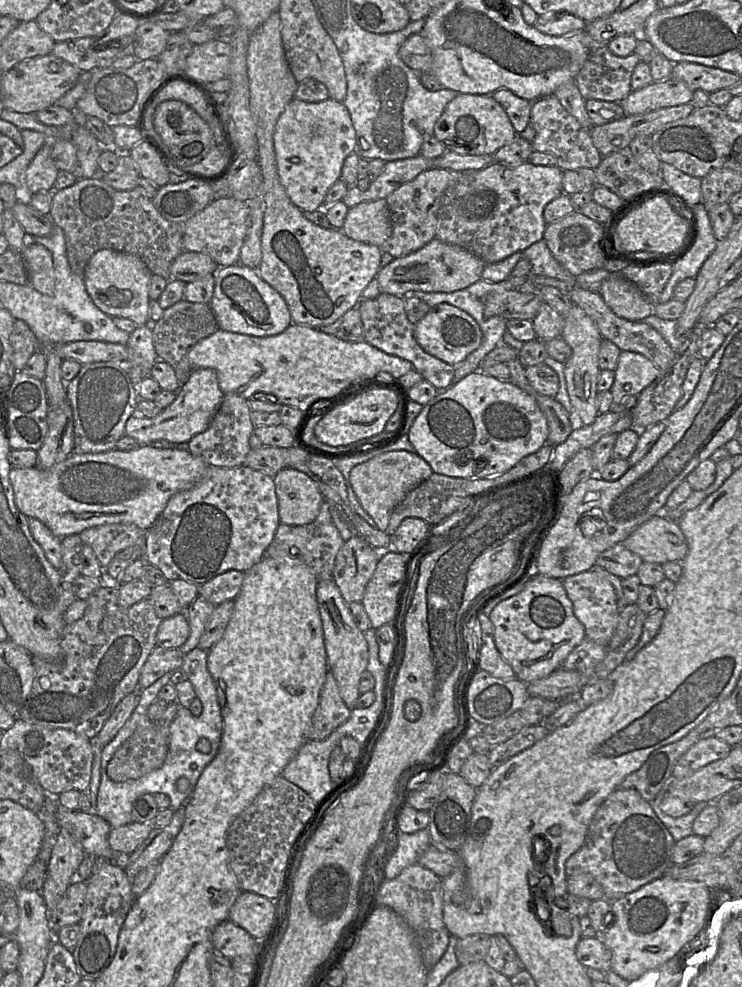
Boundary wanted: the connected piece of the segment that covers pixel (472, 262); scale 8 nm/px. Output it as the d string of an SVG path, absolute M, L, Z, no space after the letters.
M435 237L419 250L395 258L388 265L381 267L377 279L382 292L396 296L404 296L410 291L450 293L479 281L485 265L470 251L442 242Z

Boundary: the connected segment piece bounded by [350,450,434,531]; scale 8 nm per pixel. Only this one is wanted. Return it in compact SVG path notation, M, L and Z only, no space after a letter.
M396 450L353 467L350 471L350 483L362 508L375 521L377 528L386 531L394 508L433 473L431 466L417 453Z

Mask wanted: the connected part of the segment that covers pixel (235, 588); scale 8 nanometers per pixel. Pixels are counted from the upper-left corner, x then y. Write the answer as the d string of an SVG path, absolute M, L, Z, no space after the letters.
M228 570L199 586L199 595L215 607L234 600L240 592L244 577L243 571Z

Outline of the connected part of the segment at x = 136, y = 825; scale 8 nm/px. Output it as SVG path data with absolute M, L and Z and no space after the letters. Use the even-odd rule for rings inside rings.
M133 821L113 828L108 836L109 845L115 852L131 854L148 838L154 828L154 821Z

